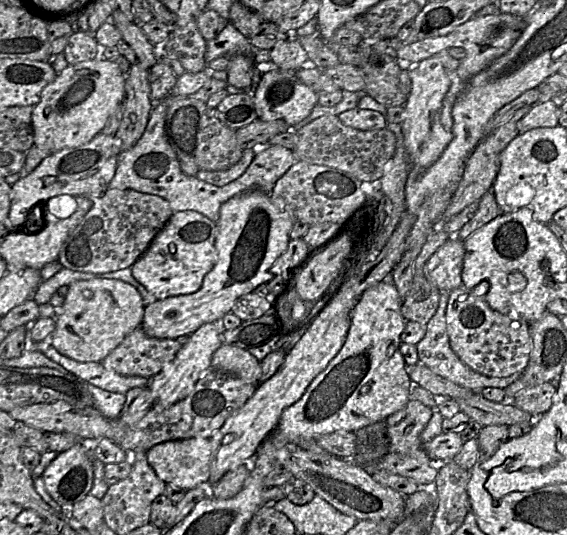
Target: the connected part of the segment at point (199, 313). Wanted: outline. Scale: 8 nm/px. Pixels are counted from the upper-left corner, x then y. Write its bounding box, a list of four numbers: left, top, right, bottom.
[141,190,294,339]

